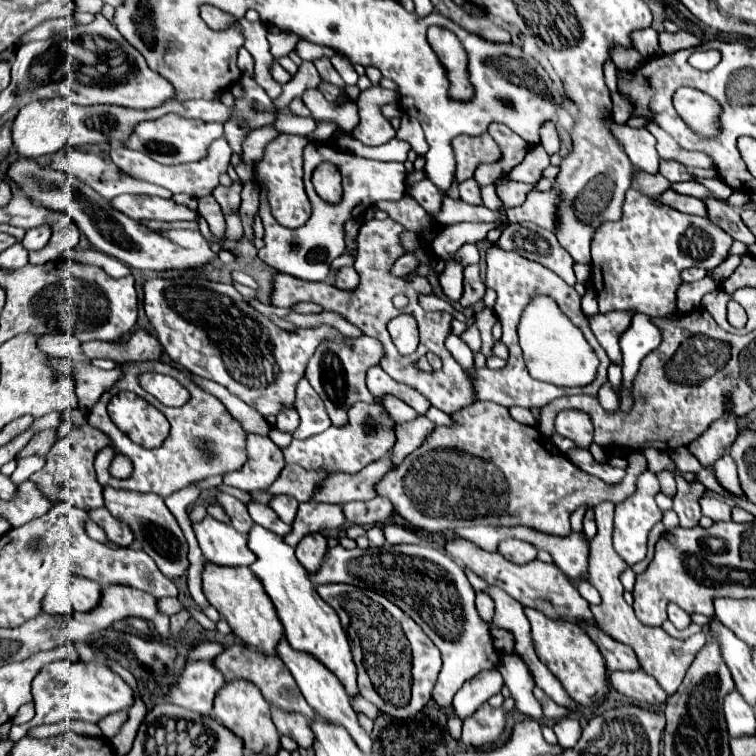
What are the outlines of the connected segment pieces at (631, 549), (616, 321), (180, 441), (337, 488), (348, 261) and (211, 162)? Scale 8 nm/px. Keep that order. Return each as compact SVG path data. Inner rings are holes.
M646 471L640 475L640 481L638 481L638 491L628 497L626 501L622 503L616 503L616 513L614 513L614 535L612 535L612 541L614 541L614 549L616 553L628 563L628 565L634 565L638 561L642 561L646 557L646 547L648 547L648 533L650 529L656 525L658 517L662 515L662 511L658 509L656 501L654 501L654 495L660 491L660 485L658 485L658 479L652 471Z
M622 311L608 313L608 315L596 313L596 315L586 317L586 319L588 319L588 325L592 327L592 333L596 335L598 343L600 343L600 345L604 347L604 351L608 353L610 361L612 361L612 363L622 363L618 339L620 339L620 335L628 329L630 319L632 319L632 313L622 313Z
M136 361L136 363L122 365L122 371L124 371L122 379L116 381L112 385L112 389L106 391L100 397L100 401L88 411L88 425L104 431L104 435L108 435L112 439L112 445L100 450L94 461L98 482L103 487L111 486L116 489L142 491L142 493L160 493L162 497L168 497L174 491L180 491L180 489L188 487L192 481L198 481L198 479L204 479L204 477L210 477L210 475L226 475L230 471L238 471L246 463L246 459L248 459L246 457L246 431L230 415L230 411L224 407L224 403L218 397L204 391L188 375L184 375L180 369L172 367L170 363ZM146 371L158 371L158 373L172 375L174 379L178 379L192 393L192 399L180 409L166 409L162 403L158 403L152 395L148 395L138 385L138 375L146 373ZM122 389L134 391L134 393L144 393L144 399L152 401L158 409L164 411L164 415L170 421L170 435L162 443L161 447L152 450L142 449L140 445L130 443L130 439L126 439L126 435L118 427L114 427L114 423L110 421L110 417L106 413L106 405L108 405L110 397L116 395ZM116 453L122 453L132 461L134 471L132 471L128 481L122 481L122 479L116 479L116 477L110 475L110 465L112 465L112 459L116 457Z
M390 457L378 459L358 473L332 473L324 485L316 491L314 501L344 505L348 501L368 501L376 497L376 483L392 471L394 463Z
M343 254L341 257L336 258L332 263L330 264L330 273L328 275L327 281L335 286L335 272L337 269L343 267L343 266L348 266L348 265L353 265L355 262L355 257Z
M224 137L212 143L206 159L196 161L196 163L184 163L184 165L162 165L162 163L156 163L154 159L150 159L148 155L144 155L140 151L132 151L132 149L120 147L120 145L112 145L110 147L110 159L122 171L126 171L130 177L142 179L142 181L148 181L148 183L154 183L154 185L160 185L160 187L168 189L170 193L186 193L186 195L196 197L196 199L212 195L212 191L220 185L218 179L220 179L222 173L228 171L230 155L232 155L232 149L230 149L230 145L226 143Z

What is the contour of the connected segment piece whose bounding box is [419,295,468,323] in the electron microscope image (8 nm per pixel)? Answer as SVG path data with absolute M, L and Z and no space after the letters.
M420 295L419 303L426 311L446 311L454 318L468 323L468 319L461 312L455 310L448 301L436 295Z

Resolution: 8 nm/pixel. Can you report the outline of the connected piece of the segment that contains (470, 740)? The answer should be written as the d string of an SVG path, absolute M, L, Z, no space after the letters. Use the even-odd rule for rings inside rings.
M484 703L474 715L464 719L460 741L470 749L480 749L484 745L496 743L502 737L504 727L506 727L504 711Z

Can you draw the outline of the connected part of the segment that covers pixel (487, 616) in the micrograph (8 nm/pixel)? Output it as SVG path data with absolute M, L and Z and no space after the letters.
M478 591L478 593L476 593L476 609L478 609L480 619L484 619L486 623L492 623L494 603L492 603L492 599L490 599L490 595L488 595L488 593L482 593L482 591Z

